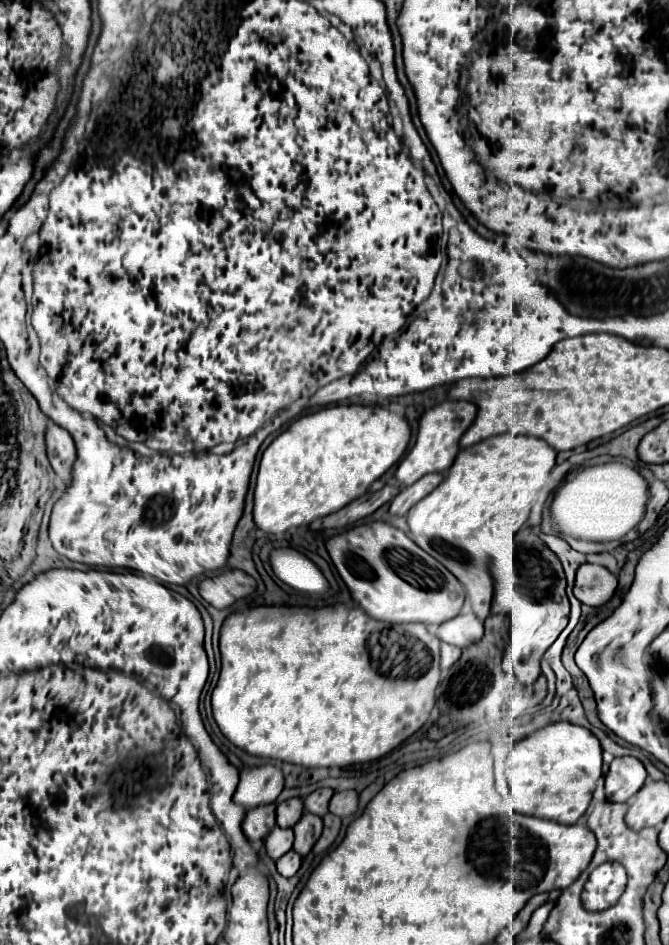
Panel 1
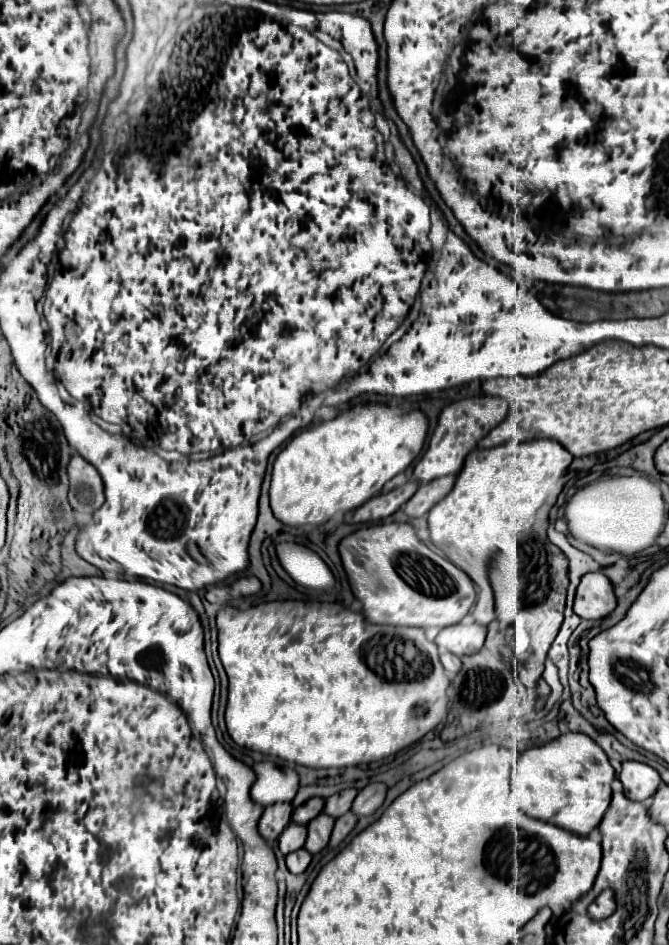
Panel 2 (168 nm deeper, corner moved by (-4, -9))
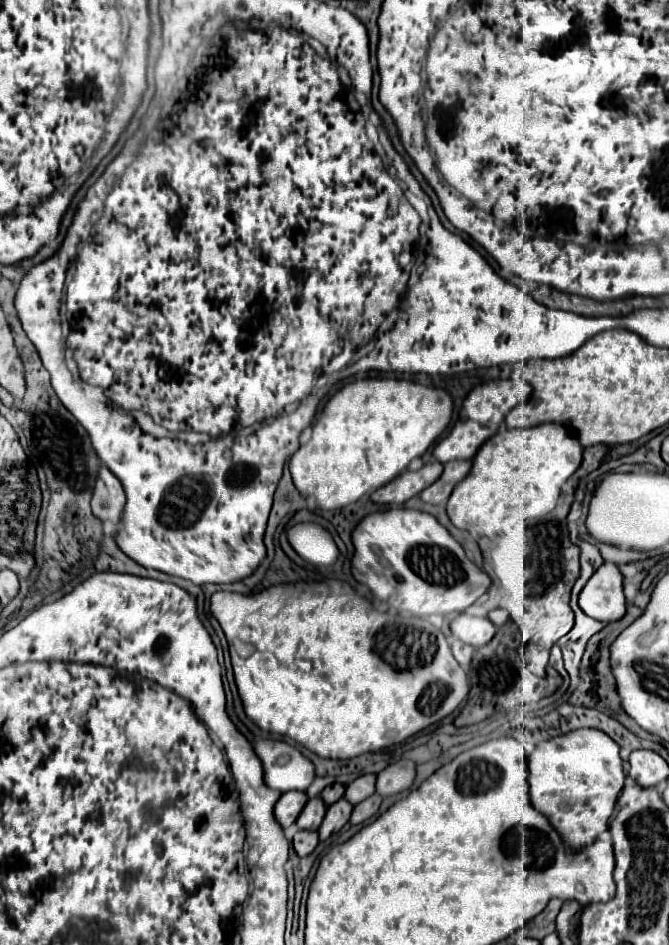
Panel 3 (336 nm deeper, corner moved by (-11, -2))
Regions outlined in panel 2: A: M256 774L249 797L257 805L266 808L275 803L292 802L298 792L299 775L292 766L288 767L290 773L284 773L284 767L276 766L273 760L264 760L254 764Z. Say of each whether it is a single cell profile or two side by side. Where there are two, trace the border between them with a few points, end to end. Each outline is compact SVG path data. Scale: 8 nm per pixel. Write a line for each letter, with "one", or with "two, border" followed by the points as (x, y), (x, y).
A: one

